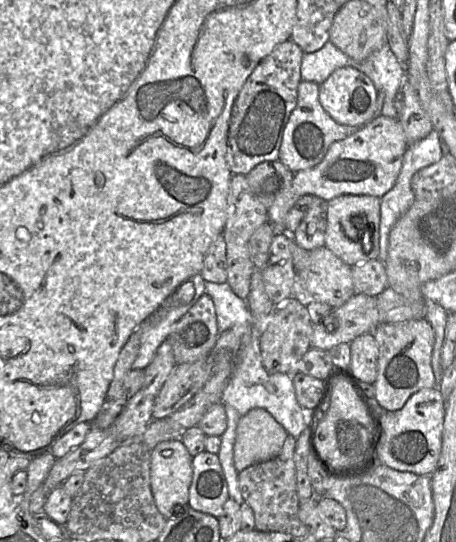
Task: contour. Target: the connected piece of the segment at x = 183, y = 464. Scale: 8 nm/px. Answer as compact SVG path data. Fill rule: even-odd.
M181 439L163 441L151 449L151 490L159 512L166 519L176 506L188 504L192 459Z

